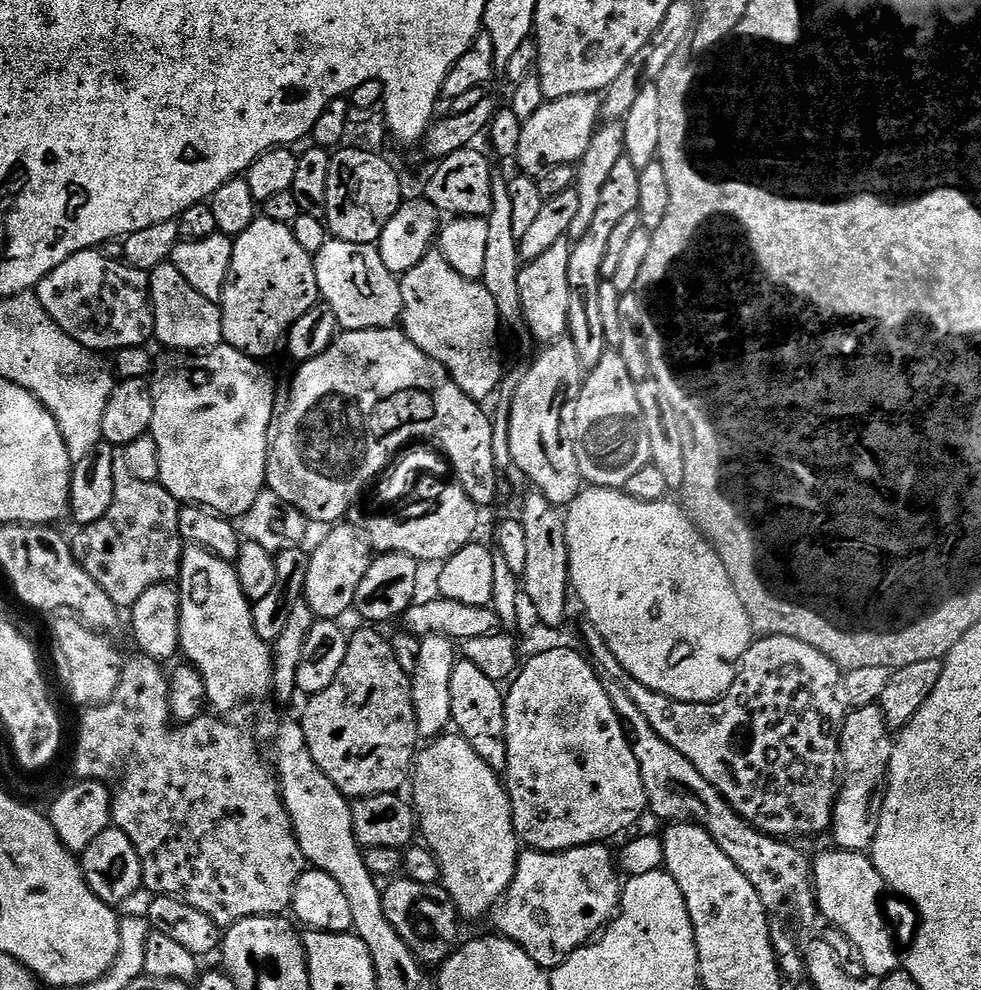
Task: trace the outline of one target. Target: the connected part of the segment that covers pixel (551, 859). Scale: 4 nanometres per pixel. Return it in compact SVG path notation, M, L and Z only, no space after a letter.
M601 842L578 846L565 852L521 851L514 878L491 913L492 920L496 923L495 931L522 946L522 950L526 950L526 954L530 954L530 958L534 958L540 968L557 968L565 958L574 954L574 950L583 948L593 937L603 932L619 909L622 876L618 871L614 852L608 847L607 843Z

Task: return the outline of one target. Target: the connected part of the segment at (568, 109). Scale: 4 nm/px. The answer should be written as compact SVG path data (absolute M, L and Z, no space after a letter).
M578 94L543 103L522 126L514 163L523 175L533 178L554 167L575 165L586 154L601 118L602 100L596 94Z

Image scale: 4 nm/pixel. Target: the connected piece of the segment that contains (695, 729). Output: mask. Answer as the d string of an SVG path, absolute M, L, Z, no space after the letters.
M585 623L583 627L584 644L588 647L586 652L593 665L607 679L618 682L618 686L622 686L622 690L626 690L626 694L634 701L634 706L638 706L639 712L642 713L642 718L646 718L646 722L650 722L650 726L654 726L654 730L658 730L658 738L662 738L662 742L670 742L670 746L674 746L674 750L678 750L678 754L690 758L694 770L698 770L698 774L702 774L702 778L706 778L706 782L710 782L710 786L714 786L728 799L728 805L746 823L754 825L758 831L765 832L767 836L775 836L777 838L808 836L811 832L827 833L831 829L836 795L838 795L841 789L841 785L838 783L842 776L840 736L844 733L846 705L842 699L842 670L834 662L830 662L830 658L826 658L826 654L822 654L822 650L814 650L814 646L806 646L806 642L798 642L798 638L760 636L753 639L752 645L746 650L743 658L740 659L734 682L721 696L716 700L709 700L706 704L691 704L685 700L675 700L666 694L658 694L654 690L650 690L650 686L642 686L642 682L638 682L638 678L631 676L622 666L622 662L618 662L614 650L610 650L610 646L602 638L602 634L598 634L596 627L590 623Z

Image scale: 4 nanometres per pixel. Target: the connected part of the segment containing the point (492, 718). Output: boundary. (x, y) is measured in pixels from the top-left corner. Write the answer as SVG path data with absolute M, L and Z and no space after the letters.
M460 658L454 666L454 674L450 674L450 710L455 731L464 737L466 742L486 762L486 766L497 770L508 767L508 747L506 746L506 718L504 717L505 693L500 692L501 685L497 681L486 678L474 662Z

